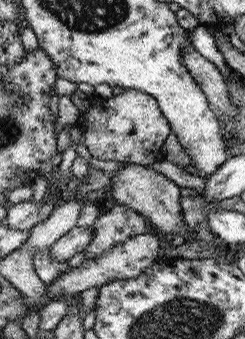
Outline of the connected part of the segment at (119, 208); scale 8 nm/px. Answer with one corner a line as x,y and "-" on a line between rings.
105,202
102,214
92,224
94,236
84,249
86,259
97,258
116,245
143,234
147,227
145,218
128,205

